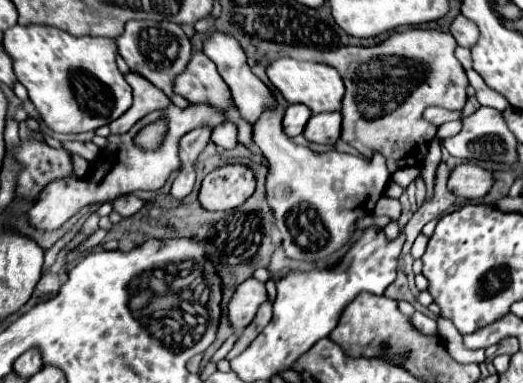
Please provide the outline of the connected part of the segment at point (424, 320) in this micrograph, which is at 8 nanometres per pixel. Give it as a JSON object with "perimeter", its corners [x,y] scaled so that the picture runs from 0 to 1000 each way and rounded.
{"perimeter":[[[795,812],[788,822],[788,843],[795,843],[795,854],[803,859],[803,869],[811,869],[811,875],[837,875],[834,833],[826,833],[826,828],[818,828],[818,822],[803,817],[803,812]]]}

